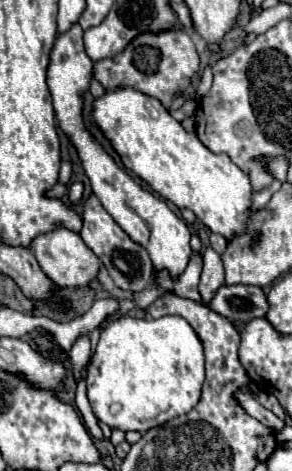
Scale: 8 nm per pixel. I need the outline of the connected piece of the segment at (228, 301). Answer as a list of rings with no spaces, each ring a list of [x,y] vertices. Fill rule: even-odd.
[[[221,286],[215,298],[207,304],[213,312],[229,318],[231,322],[249,322],[263,318],[267,312],[267,298],[259,286]]]

